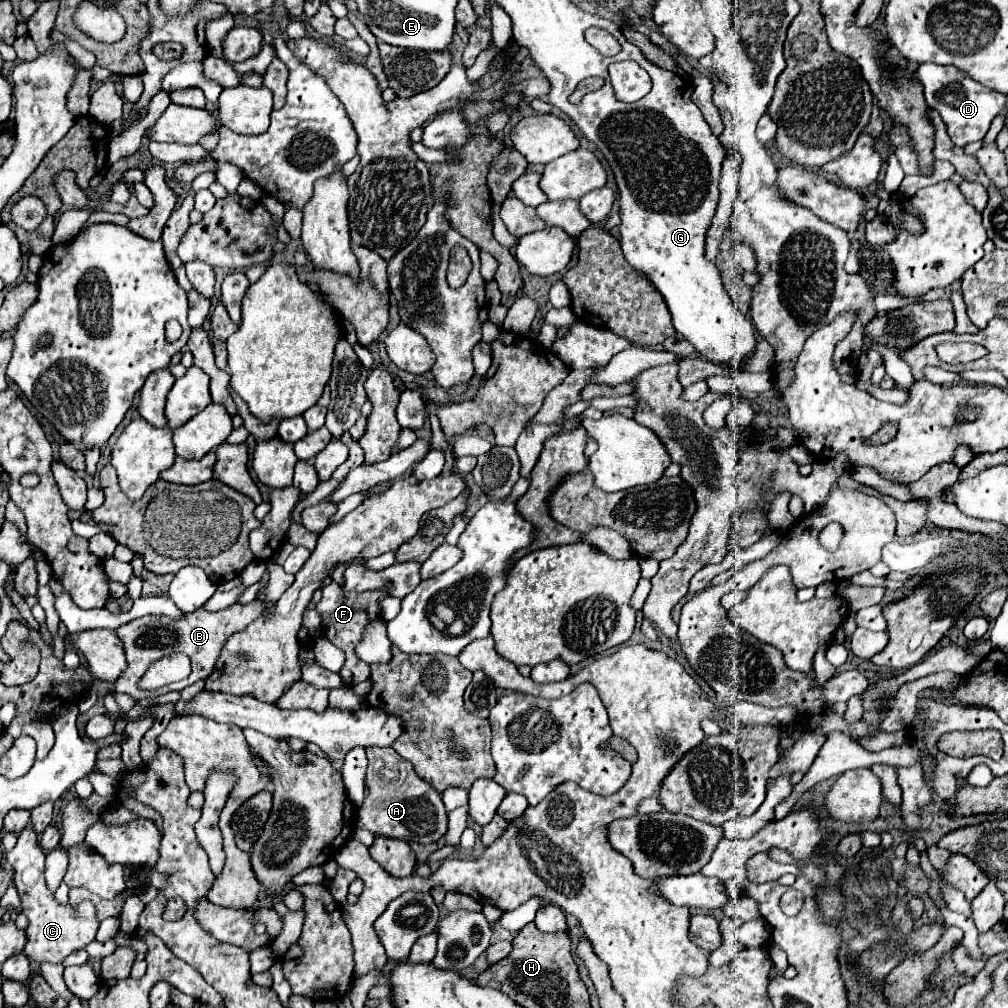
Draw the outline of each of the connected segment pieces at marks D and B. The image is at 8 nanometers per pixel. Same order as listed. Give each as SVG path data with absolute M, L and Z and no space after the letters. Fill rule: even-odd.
M923 63L917 69L917 77L923 83L927 105L931 109L937 109L937 113L941 115L941 119L943 119L943 123L947 127L947 133L949 133L951 141L957 147L965 147L965 145L969 145L973 141L981 141L985 137L985 133L989 131L989 121L995 119L1003 111L1003 107L1007 103L1006 95L983 87L981 83L965 77L965 73L955 69L955 67ZM945 87L951 87L951 91L941 91Z
M255 599L247 605L233 605L227 609L219 609L219 611L205 611L205 609L197 609L193 613L183 615L181 619L169 619L165 615L145 615L141 619L135 619L123 627L117 629L119 639L125 645L125 655L127 655L127 671L115 681L115 691L117 693L127 693L129 697L133 697L135 701L145 699L145 697L157 697L157 695L166 694L172 691L181 691L187 685L193 685L199 679L209 677L209 673L213 671L215 665L215 657L219 657L219 651L225 643L225 639L237 631L243 631L253 619L261 617L261 613L267 609L267 601L263 599ZM171 653L185 653L191 659L191 675L180 682L165 685L155 691L151 689L139 689L139 679L145 675L145 671L149 669L151 663L171 655Z

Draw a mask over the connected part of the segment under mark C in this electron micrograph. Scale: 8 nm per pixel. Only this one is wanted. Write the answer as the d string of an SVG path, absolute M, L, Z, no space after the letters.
M33 823L19 833L17 845L5 853L5 859L13 865L15 869L15 885L23 903L23 913L29 919L27 927L27 945L25 945L25 955L33 959L35 963L41 961L51 961L59 963L63 961L69 953L81 949L79 943L91 943L95 941L99 921L95 917L95 905L91 901L81 901L75 909L71 905L61 905L55 901L53 893L45 885L45 851L39 845L37 833L33 829Z

